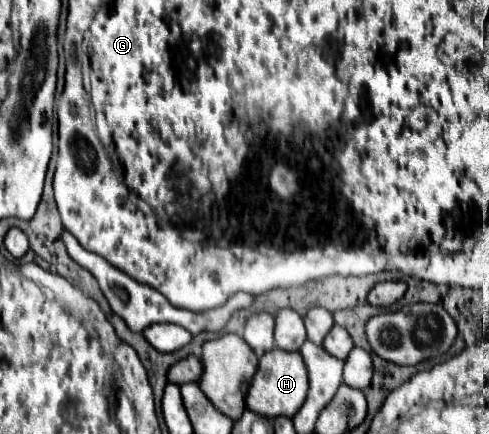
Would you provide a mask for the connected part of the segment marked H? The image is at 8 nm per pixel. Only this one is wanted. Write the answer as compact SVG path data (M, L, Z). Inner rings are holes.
M273 349L265 353L259 359L259 369L251 381L249 393L247 393L247 409L253 413L259 413L263 417L293 417L297 409L305 403L309 391L309 375L307 375L307 365L301 357L299 351L283 351L283 349Z

